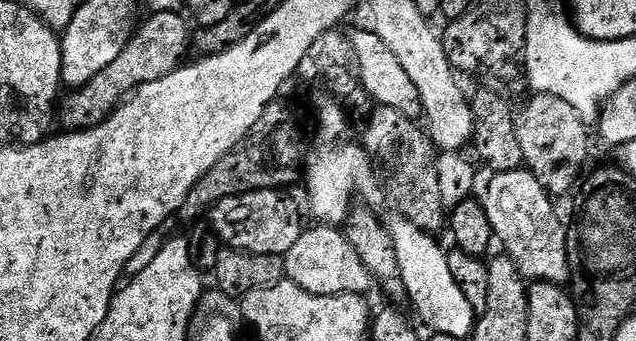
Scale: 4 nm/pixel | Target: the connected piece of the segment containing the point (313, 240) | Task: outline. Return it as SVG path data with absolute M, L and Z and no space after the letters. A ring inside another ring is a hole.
M314 224L314 227L303 229L300 240L292 244L285 254L286 272L285 277L292 284L299 286L304 292L312 292L316 296L340 296L341 294L361 294L369 295L372 279L368 268L364 268L364 263L360 261L360 256L356 256L356 248L348 244L345 233L341 229L330 224Z

